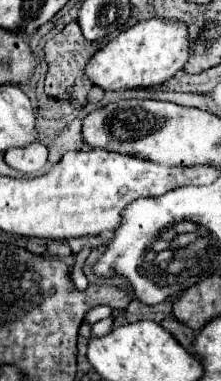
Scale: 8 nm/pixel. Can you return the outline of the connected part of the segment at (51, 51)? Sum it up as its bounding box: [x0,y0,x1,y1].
[45,23,111,105]

